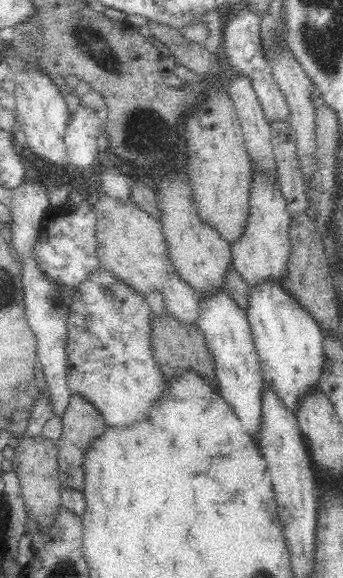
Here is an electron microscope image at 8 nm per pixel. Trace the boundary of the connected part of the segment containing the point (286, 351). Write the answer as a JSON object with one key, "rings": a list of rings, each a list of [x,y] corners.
{"rings":[[[260,281],[249,288],[246,313],[263,379],[287,410],[296,414],[300,399],[318,385],[324,367],[322,331],[298,299],[288,295],[283,285],[275,281]]]}

